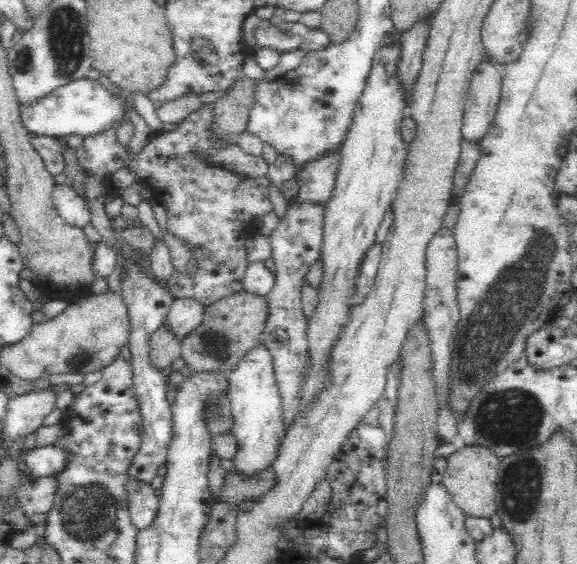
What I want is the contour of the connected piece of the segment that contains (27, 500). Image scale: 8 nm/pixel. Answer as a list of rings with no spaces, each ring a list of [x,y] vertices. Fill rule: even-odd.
[[[22,474],[22,485],[17,492],[17,500],[21,502],[23,513],[31,517],[33,514],[47,513],[53,505],[55,494],[59,491],[58,478],[38,478],[29,484]]]

